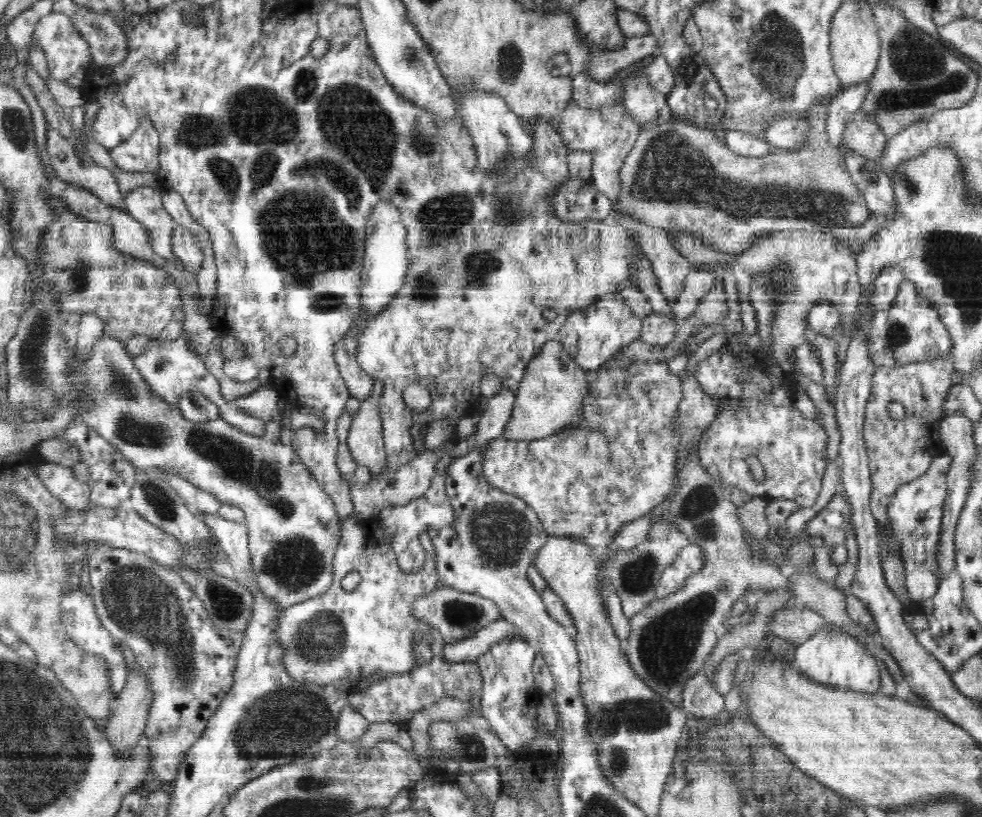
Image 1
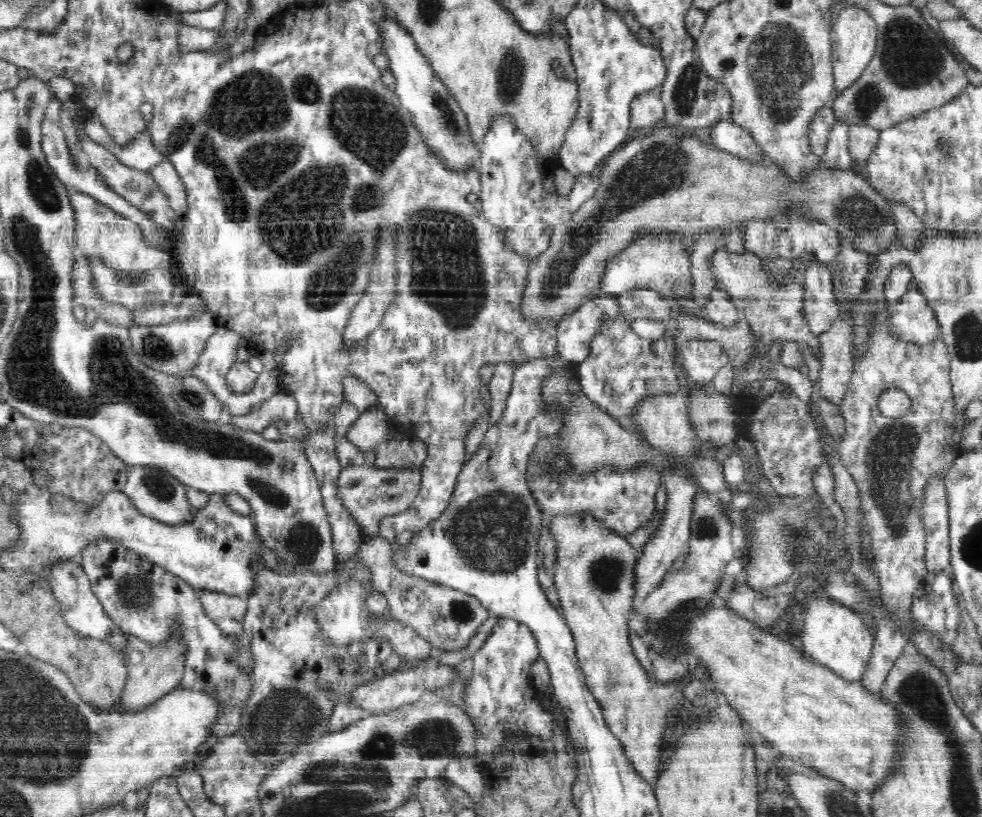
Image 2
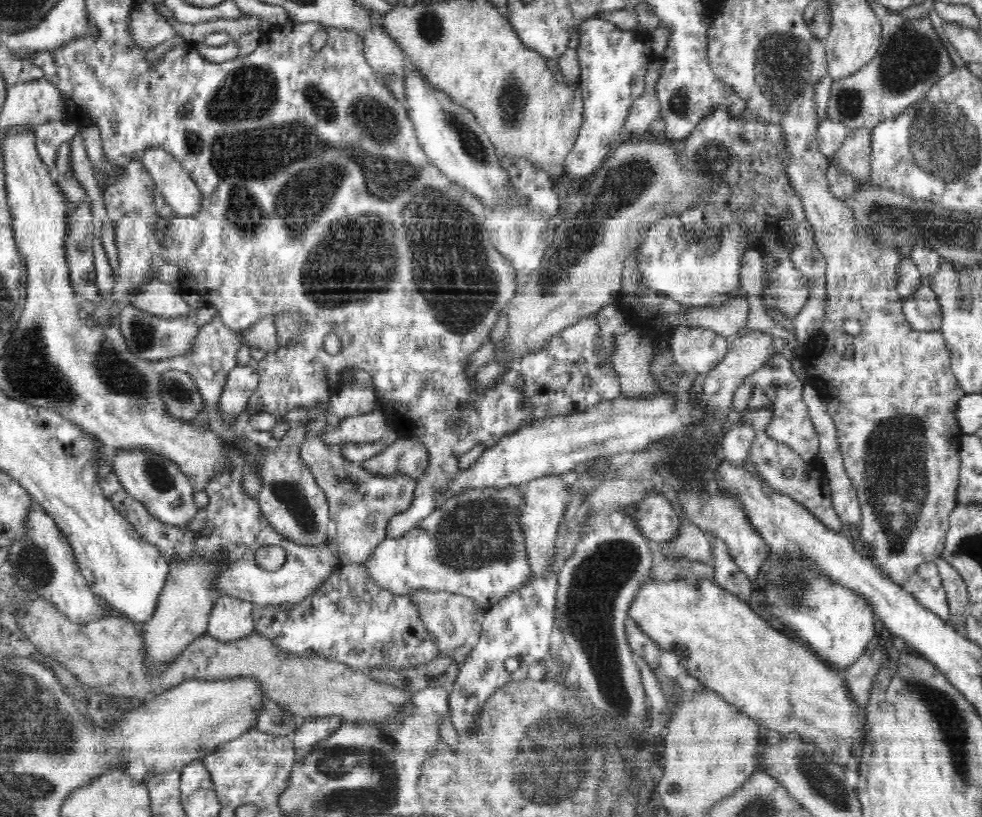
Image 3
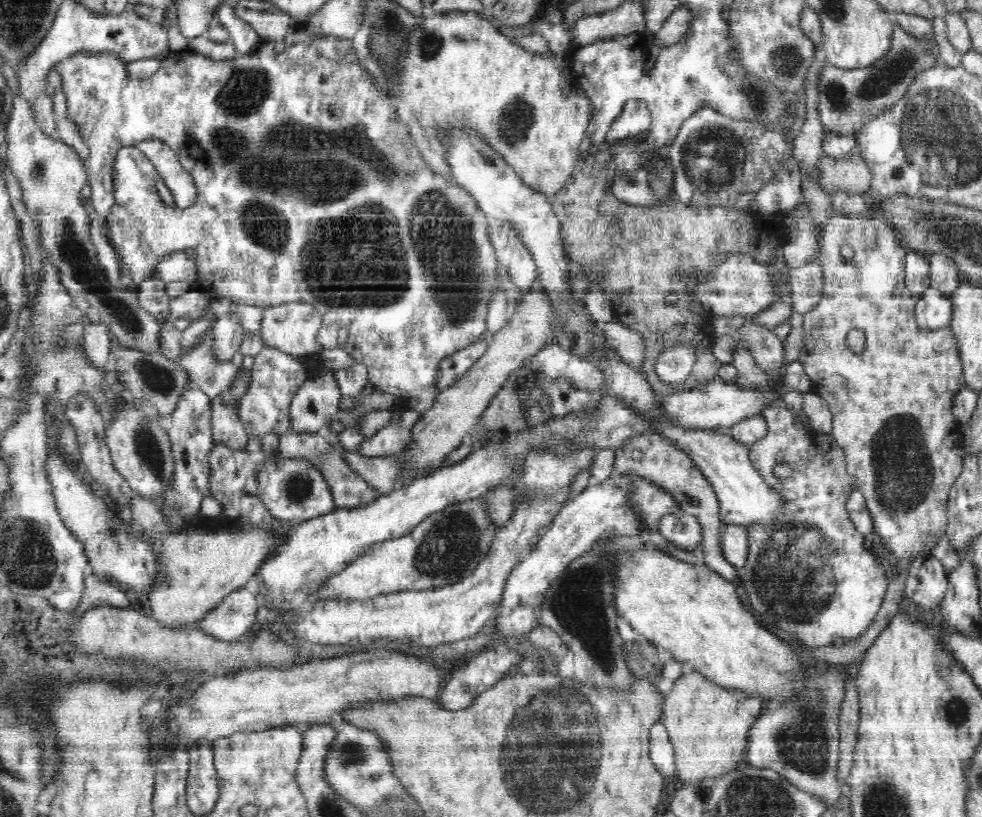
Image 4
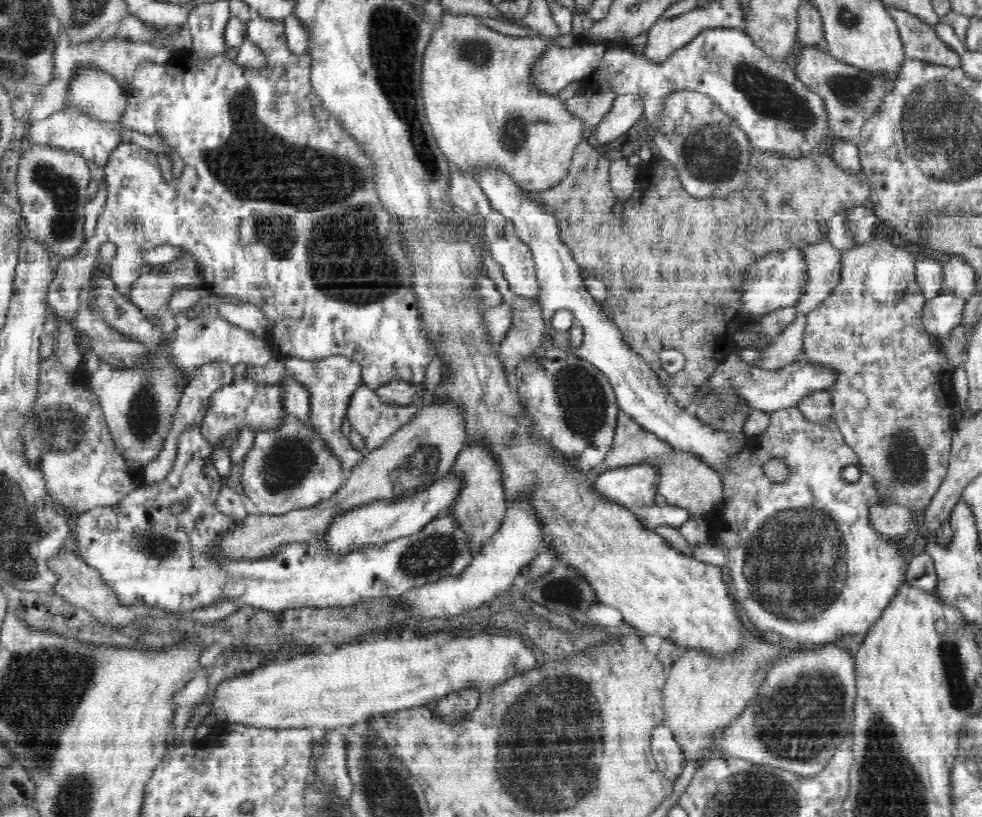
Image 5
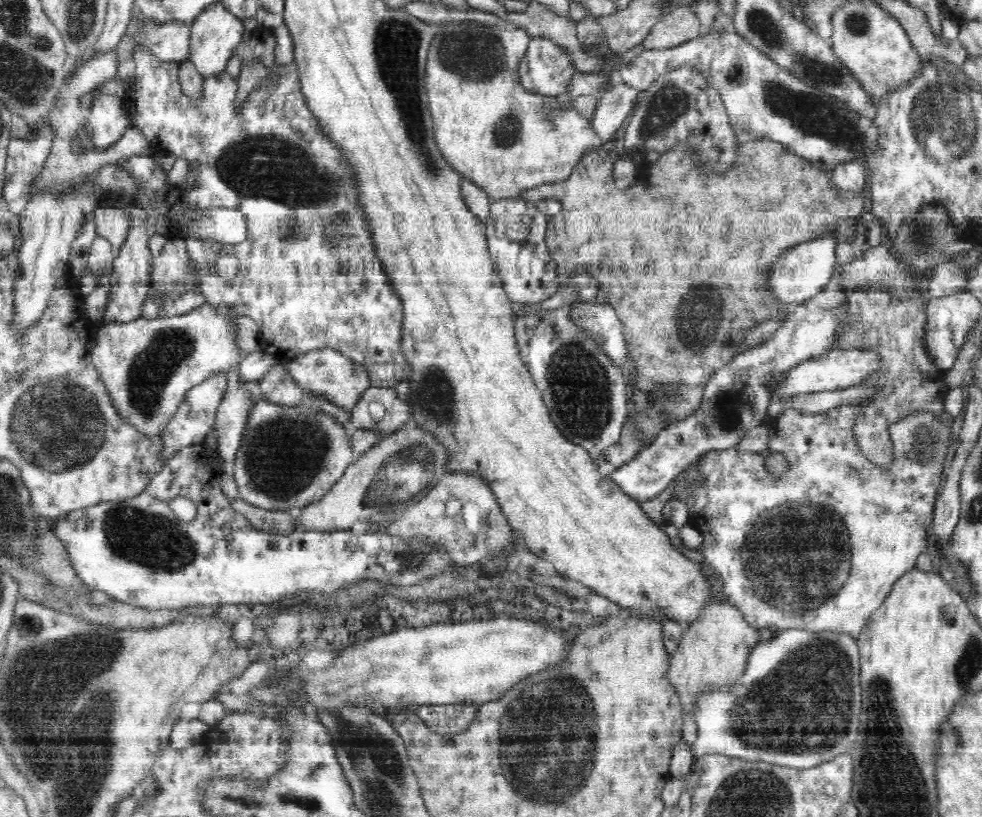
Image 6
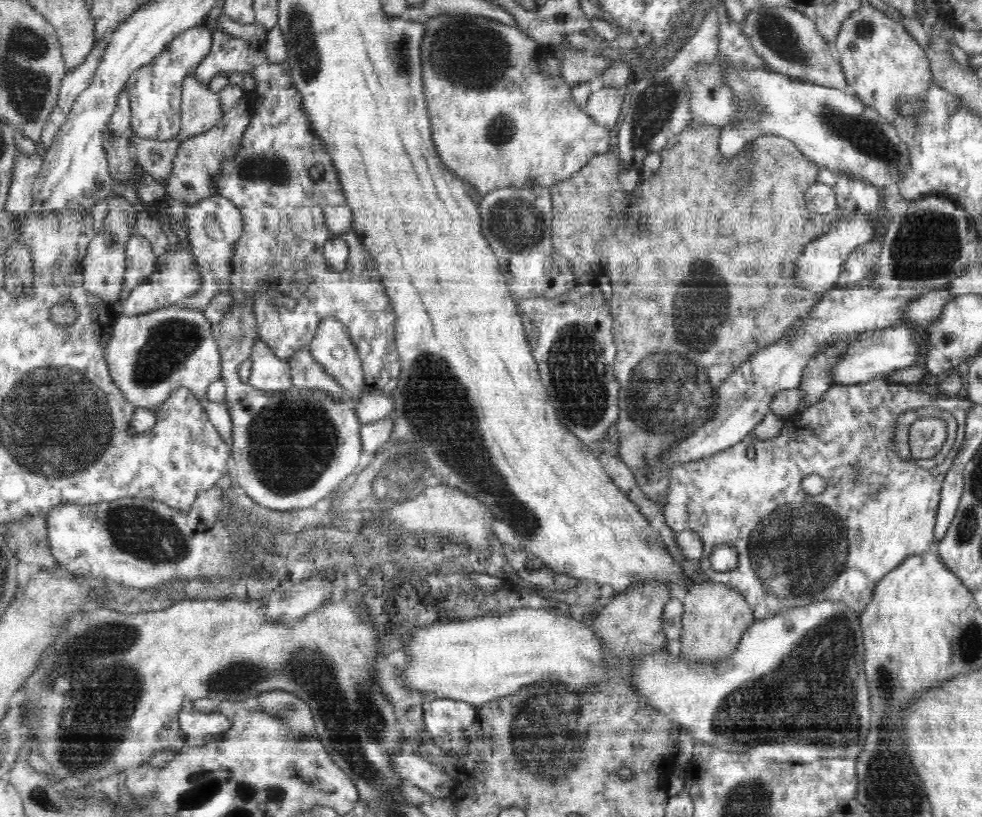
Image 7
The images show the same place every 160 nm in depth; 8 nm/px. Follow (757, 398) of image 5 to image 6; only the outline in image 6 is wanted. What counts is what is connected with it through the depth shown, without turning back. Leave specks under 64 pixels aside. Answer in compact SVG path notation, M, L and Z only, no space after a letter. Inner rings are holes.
M850 348L834 349L820 356L813 356L797 367L791 368L778 382L773 391L773 398L792 398L802 392L824 392L860 385L872 371L881 365L881 356L873 349Z

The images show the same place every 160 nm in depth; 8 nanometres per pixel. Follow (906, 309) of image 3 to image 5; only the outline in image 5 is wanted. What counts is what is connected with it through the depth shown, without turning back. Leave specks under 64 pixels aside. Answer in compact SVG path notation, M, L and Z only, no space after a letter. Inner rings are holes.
M941 292L939 296L928 299L922 312L923 328L926 333L932 336L933 340L938 341L938 344L944 342L944 340L951 339L951 334L963 320L965 306L966 299L956 297L953 293Z

